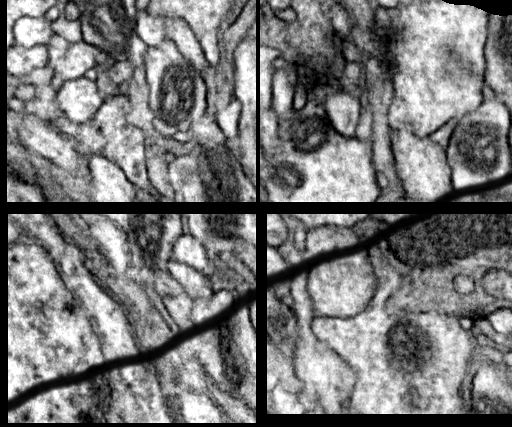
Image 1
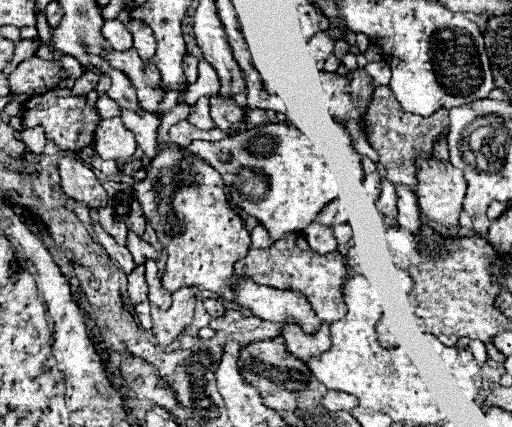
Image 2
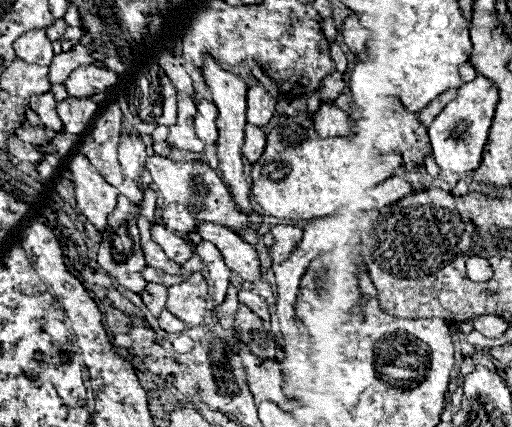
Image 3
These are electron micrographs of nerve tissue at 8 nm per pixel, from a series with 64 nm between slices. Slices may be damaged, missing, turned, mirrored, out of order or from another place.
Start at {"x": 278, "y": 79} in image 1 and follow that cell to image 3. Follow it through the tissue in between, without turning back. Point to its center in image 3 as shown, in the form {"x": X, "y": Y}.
{"x": 261, "y": 105}

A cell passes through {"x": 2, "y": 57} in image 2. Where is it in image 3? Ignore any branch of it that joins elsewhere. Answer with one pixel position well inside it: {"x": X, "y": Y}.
{"x": 36, "y": 47}

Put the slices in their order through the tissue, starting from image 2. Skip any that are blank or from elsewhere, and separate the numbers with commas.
2, 1, 3

